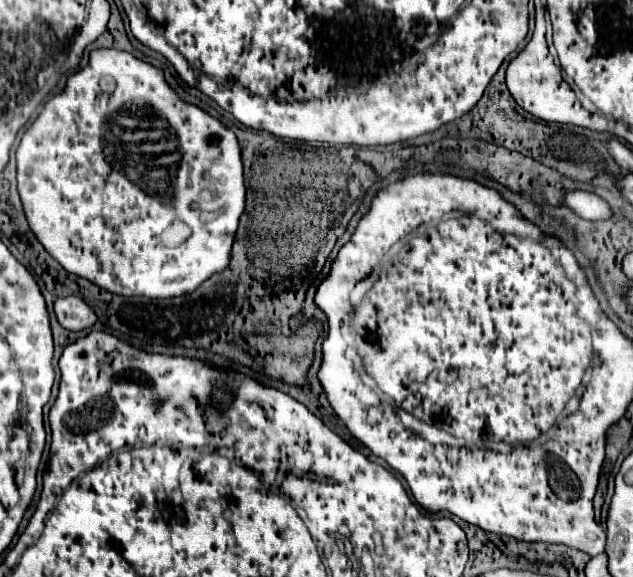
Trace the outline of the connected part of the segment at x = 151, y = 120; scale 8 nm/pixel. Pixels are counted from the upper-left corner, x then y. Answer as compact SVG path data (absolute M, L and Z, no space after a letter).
M114 48L92 50L88 64L68 78L66 88L48 100L40 116L24 132L20 146L16 150L16 160L18 160L18 192L24 204L26 218L36 238L42 242L46 252L62 264L64 270L78 274L82 278L88 278L108 292L118 292L124 296L172 298L174 294L186 294L190 290L196 290L198 284L210 278L210 274L216 274L218 270L222 270L222 266L226 266L226 262L230 260L230 246L234 242L234 234L236 234L238 220L244 208L244 198L246 198L238 140L228 128L224 128L210 114L206 114L204 110L192 104L184 104L170 90L170 86L164 80L164 74L158 68L136 60L130 52L122 52Z

